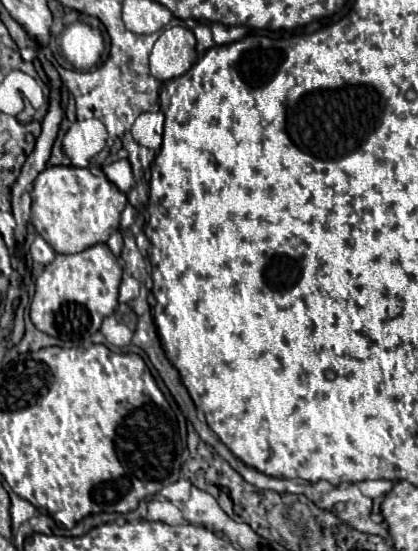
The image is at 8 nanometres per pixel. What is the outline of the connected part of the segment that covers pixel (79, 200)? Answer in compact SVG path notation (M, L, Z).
M72 165L65 167L49 167L37 175L33 181L33 189L30 193L33 203L31 203L31 223L35 231L55 249L55 253L77 253L83 251L91 245L105 243L113 231L119 229L119 219L121 213L127 205L125 193L121 193L113 183L100 171L98 175L89 167L81 168Z

